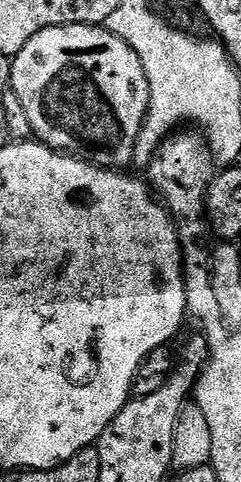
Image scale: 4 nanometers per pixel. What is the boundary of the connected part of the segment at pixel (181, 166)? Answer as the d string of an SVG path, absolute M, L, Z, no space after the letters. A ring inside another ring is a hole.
M175 134L166 139L156 157L151 182L175 218L204 217L208 189L216 176L216 159L203 136Z

